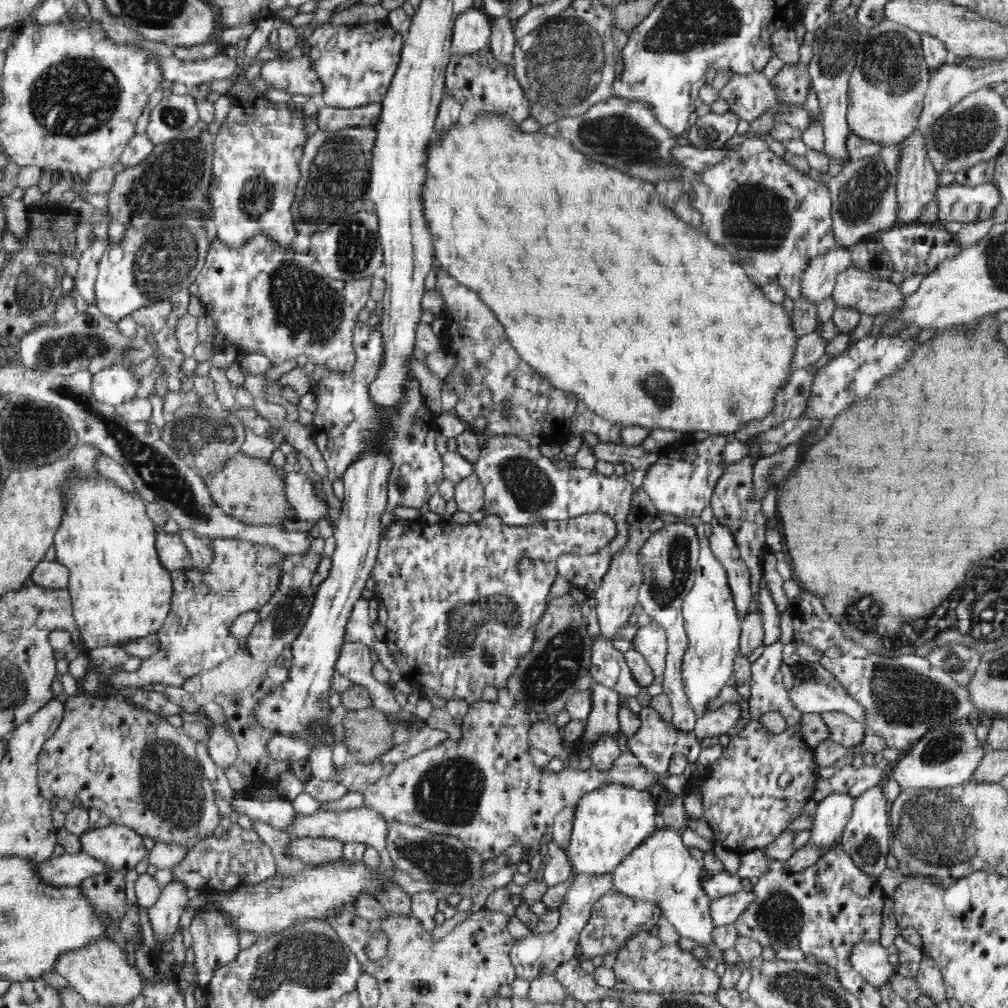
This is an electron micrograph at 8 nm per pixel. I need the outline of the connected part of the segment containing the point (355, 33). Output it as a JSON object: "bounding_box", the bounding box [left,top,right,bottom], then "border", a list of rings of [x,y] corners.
{"bounding_box":[302,19,404,109],"border":[[[386,19],[365,25],[342,26],[326,22],[318,26],[312,35],[304,40],[302,54],[308,54],[314,59],[316,71],[323,79],[325,86],[322,96],[325,106],[352,109],[381,103],[396,75],[403,50],[403,40],[404,37],[393,30]]]}

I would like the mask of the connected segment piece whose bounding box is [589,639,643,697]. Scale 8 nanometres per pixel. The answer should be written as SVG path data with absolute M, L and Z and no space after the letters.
M594 639L590 653L592 660L589 674L594 675L600 683L626 697L636 697L643 689L624 654L616 650L610 640Z

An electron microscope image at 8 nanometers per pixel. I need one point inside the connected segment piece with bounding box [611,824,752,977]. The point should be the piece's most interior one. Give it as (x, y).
(661, 870)

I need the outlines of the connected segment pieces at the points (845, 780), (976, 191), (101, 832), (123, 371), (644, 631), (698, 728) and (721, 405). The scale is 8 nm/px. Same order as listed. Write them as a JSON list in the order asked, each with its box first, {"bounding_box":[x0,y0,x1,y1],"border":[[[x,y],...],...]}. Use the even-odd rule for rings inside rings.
[{"bounding_box":[812,763,885,802],"border":[[[855,763],[842,766],[840,772],[836,771],[832,777],[818,780],[812,800],[820,802],[830,794],[847,794],[854,799],[858,798],[874,786],[883,784],[885,779],[882,772],[876,765],[870,767]]]},{"bounding_box":[936,182,1002,223],"border":[[[956,182],[936,190],[938,223],[990,220],[1002,202],[1002,193],[994,182],[978,186],[960,185]]]},{"bounding_box":[78,822,148,872],"border":[[[114,822],[103,828],[88,828],[78,837],[80,851],[112,865],[114,869],[127,872],[148,858],[143,837],[135,830]]]},{"bounding_box":[91,363,138,407],"border":[[[123,363],[108,366],[91,374],[92,396],[105,407],[116,406],[125,400],[136,397],[138,376]]]},{"bounding_box":[634,621,668,676],"border":[[[651,621],[643,628],[638,629],[634,645],[646,657],[655,676],[663,674],[668,650],[667,634],[664,628],[655,621]]]},{"bounding_box":[692,702,740,744],"border":[[[726,702],[720,708],[709,711],[706,716],[698,718],[695,722],[695,729],[692,732],[694,738],[699,744],[702,744],[706,738],[726,734],[736,724],[740,716],[739,707],[737,704]]]},{"bounding_box":[424,114,800,442],"border":[[[497,114],[480,117],[478,120],[474,120],[474,122],[468,122],[468,124],[456,124],[456,126],[452,126],[449,134],[446,134],[442,139],[433,138],[432,146],[428,153],[427,165],[428,178],[426,184],[424,184],[424,213],[426,213],[428,227],[430,227],[434,241],[435,258],[440,262],[441,268],[446,269],[448,274],[452,275],[467,288],[475,290],[482,297],[482,301],[494,311],[498,320],[504,325],[505,333],[508,335],[512,346],[518,351],[520,358],[525,360],[530,366],[533,366],[538,373],[547,378],[556,388],[572,393],[586,408],[615,425],[621,425],[622,427],[639,426],[641,429],[648,431],[658,429],[674,430],[674,432],[689,432],[690,435],[695,432],[706,432],[708,436],[723,436],[727,442],[735,439],[738,430],[742,430],[744,426],[748,426],[752,421],[766,418],[772,412],[772,408],[776,406],[776,397],[779,396],[780,390],[788,385],[788,380],[790,380],[792,372],[794,372],[792,360],[796,356],[800,336],[798,336],[794,325],[792,325],[792,313],[788,312],[782,306],[782,303],[770,301],[760,286],[756,285],[748,277],[748,270],[740,265],[730,252],[726,252],[722,245],[718,246],[718,243],[710,240],[704,233],[704,228],[694,227],[682,220],[682,218],[678,218],[677,214],[670,212],[669,208],[660,207],[660,196],[656,192],[655,185],[648,181],[648,179],[624,174],[622,171],[611,166],[593,161],[589,156],[574,150],[563,139],[540,135],[536,132],[524,132],[520,130],[518,123]],[[476,238],[480,238],[480,240],[488,238],[488,244],[480,244],[480,242],[476,242]]]}]

